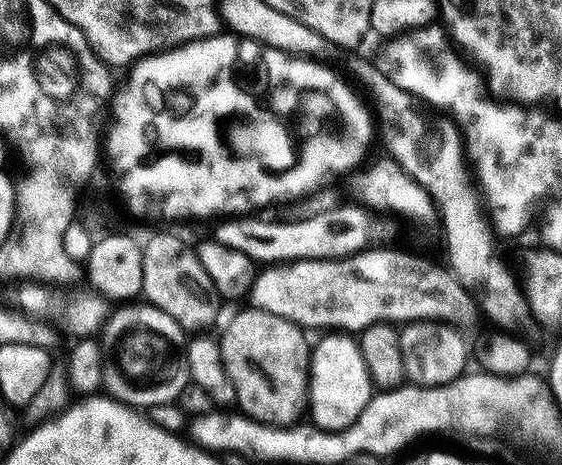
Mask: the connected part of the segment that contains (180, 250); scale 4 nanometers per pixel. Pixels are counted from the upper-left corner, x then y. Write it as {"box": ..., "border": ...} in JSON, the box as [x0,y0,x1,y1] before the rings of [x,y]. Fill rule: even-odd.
{"box":[142,232,217,334],"border":[[[159,232],[142,245],[144,299],[171,316],[182,330],[195,334],[209,327],[217,316],[217,296],[213,282],[199,263],[196,251],[187,248],[175,234]]]}

